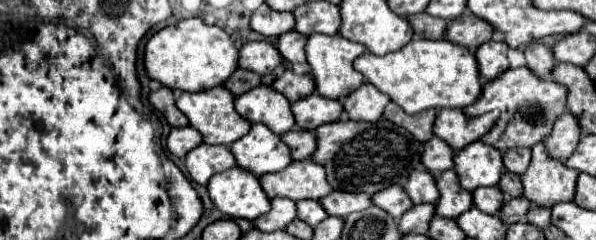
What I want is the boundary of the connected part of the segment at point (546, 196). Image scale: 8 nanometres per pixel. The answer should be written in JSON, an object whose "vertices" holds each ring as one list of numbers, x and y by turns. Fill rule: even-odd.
{"vertices":[[540,142,532,146,532,162,522,174,524,196,540,206,554,206,556,202,574,200,578,170,572,170,564,160,548,156]]}

